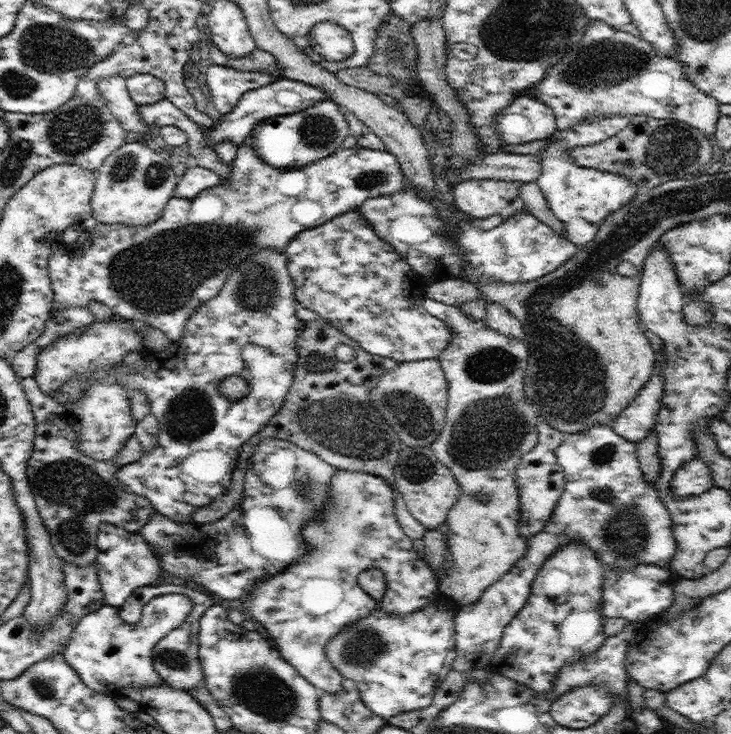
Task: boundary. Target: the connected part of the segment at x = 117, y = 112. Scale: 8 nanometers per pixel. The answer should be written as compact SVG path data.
M108 76L98 82L98 91L106 97L106 103L116 120L126 132L147 134L150 127L142 119L139 106L132 100L126 86L126 76Z

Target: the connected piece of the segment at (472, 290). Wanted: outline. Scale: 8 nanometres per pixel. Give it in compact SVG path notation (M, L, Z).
M449 278L432 282L427 286L425 296L447 305L456 305L482 297L477 284L464 278Z

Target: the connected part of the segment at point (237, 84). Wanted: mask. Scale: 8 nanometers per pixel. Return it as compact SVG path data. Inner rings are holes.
M213 64L207 68L204 80L215 108L224 116L234 110L244 92L271 83L276 80L276 76L270 72L241 71L226 65Z

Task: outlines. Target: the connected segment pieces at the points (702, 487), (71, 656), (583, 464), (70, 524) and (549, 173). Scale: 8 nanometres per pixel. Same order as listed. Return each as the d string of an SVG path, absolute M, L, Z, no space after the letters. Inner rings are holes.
M696 458L676 471L671 482L673 498L693 498L705 493L714 486L711 473L706 463Z
M173 593L158 596L143 606L140 621L129 623L119 615L117 607L105 604L80 619L64 649L64 660L68 662L69 666L72 666L72 669L82 678L86 686L89 686L96 693L106 694L115 699L124 697L124 689L130 689L130 687L166 685L154 666L154 646L186 620L192 607L192 600L182 594Z
M611 425L590 426L578 433L566 434L564 441L556 447L555 456L558 465L563 469L566 483L560 501L554 507L554 513L541 532L531 536L526 543L526 555L520 557L506 575L486 588L482 597L471 605L458 606L456 621L454 621L454 638L456 640L456 659L452 668L469 676L474 668L488 668L494 651L500 646L504 629L508 623L521 612L531 594L532 581L542 568L542 565L562 546L572 542L586 544L605 568L618 570L634 570L638 564L656 564L664 566L672 572L675 582L682 576L672 569L672 558L678 550L678 543L674 539L673 523L666 505L658 497L656 488L652 488L637 460L637 444L628 442L612 430Z
M18 375L18 380L30 402L36 422L34 449L27 460L26 475L42 525L63 562L74 566L95 564L97 535L103 523L118 526L130 533L139 533L154 513L150 501L127 492L116 477L124 466L137 463L144 456L144 446L132 435L112 459L96 460L81 454L76 449L76 438L82 430L78 416L69 412L54 397L43 393L34 377Z
M598 117L588 118L585 122L576 124L570 130L558 130L554 133L555 141L542 150L542 174L536 184L540 186L544 198L554 216L564 224L564 234L576 247L588 244L600 229L602 221L615 210L636 197L638 186L632 184L622 174L602 172L586 166L574 164L568 149L576 146L593 145L605 141L624 130L630 117Z

